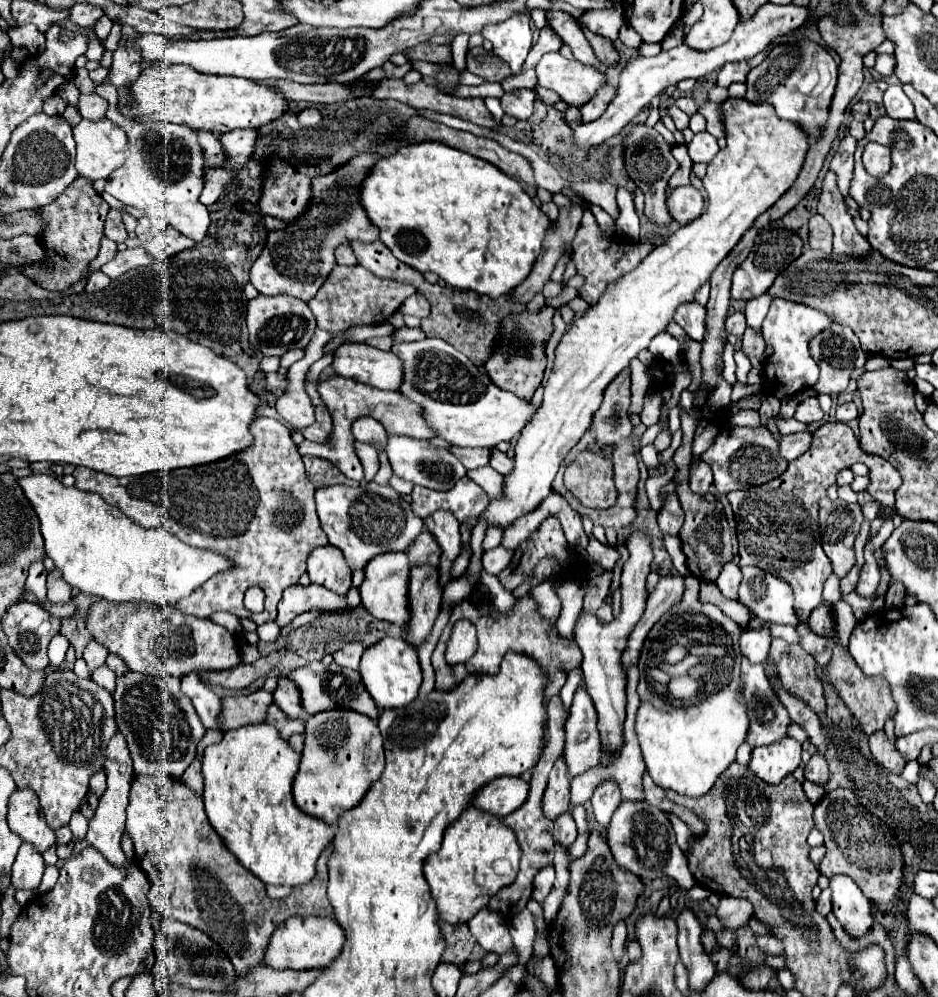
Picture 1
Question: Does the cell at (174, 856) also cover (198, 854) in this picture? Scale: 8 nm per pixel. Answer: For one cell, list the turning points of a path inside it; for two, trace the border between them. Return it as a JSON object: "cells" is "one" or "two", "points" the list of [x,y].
{"cells":"one","points":[[186,854]]}

